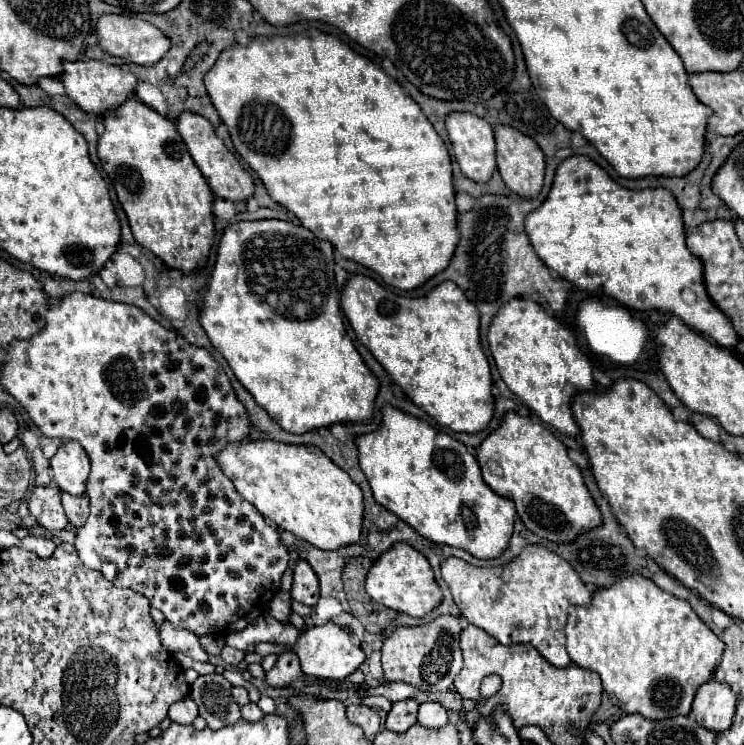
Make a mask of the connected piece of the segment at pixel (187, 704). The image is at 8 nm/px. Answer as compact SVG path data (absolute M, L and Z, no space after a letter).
M185 697L183 701L175 703L175 705L169 709L169 717L171 717L171 721L181 723L181 725L193 723L197 715L199 715L199 709L197 709L197 705L193 703L191 697Z

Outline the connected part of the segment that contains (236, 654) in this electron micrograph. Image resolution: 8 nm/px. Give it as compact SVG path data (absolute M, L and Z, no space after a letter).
M223 647L223 651L221 651L221 657L223 657L223 661L225 661L225 665L237 665L237 663L241 663L243 661L243 657L245 657L245 653L243 651L237 651L237 649L233 649L233 647Z

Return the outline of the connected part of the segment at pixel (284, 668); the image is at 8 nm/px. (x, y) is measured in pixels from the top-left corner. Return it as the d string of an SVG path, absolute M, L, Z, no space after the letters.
M281 653L273 665L271 671L267 671L267 683L271 687L289 687L293 681L301 679L301 669L297 657L285 657L285 653Z

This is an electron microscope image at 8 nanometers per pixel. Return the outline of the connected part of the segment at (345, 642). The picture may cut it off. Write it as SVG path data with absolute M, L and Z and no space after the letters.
M331 621L325 625L309 627L305 633L301 633L293 647L293 653L297 653L305 675L321 679L345 679L347 675L357 671L365 661L365 651L351 641L351 633Z

